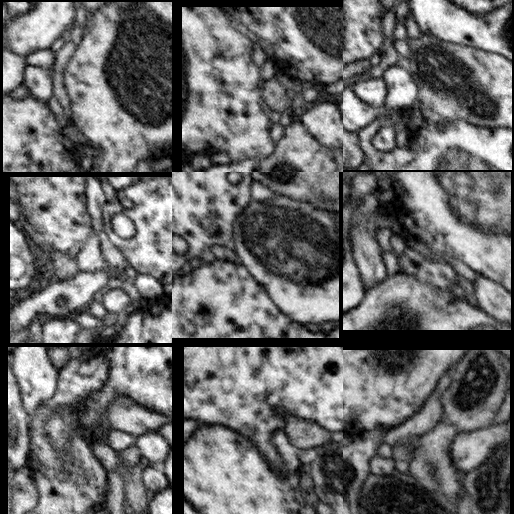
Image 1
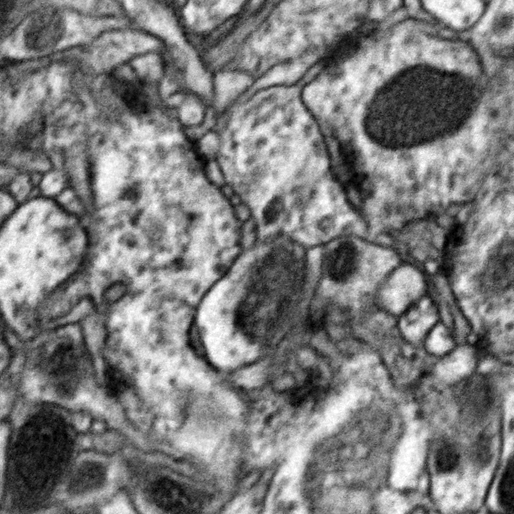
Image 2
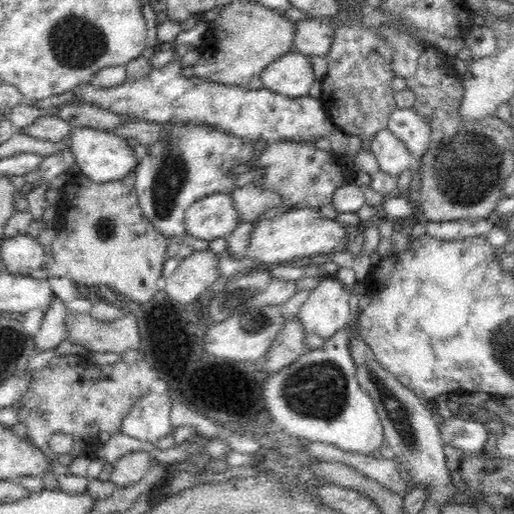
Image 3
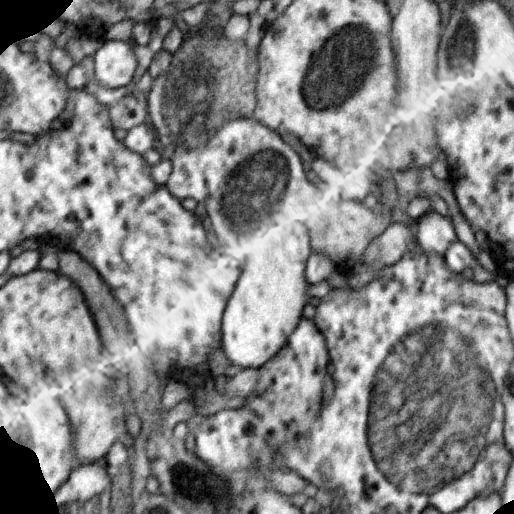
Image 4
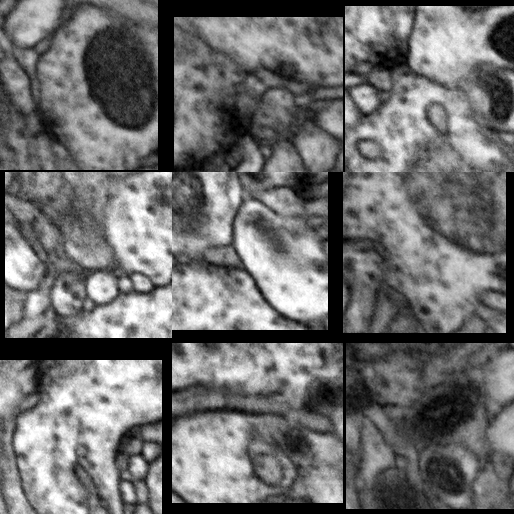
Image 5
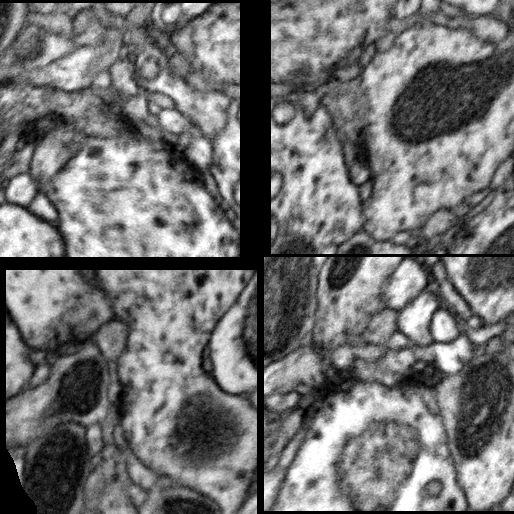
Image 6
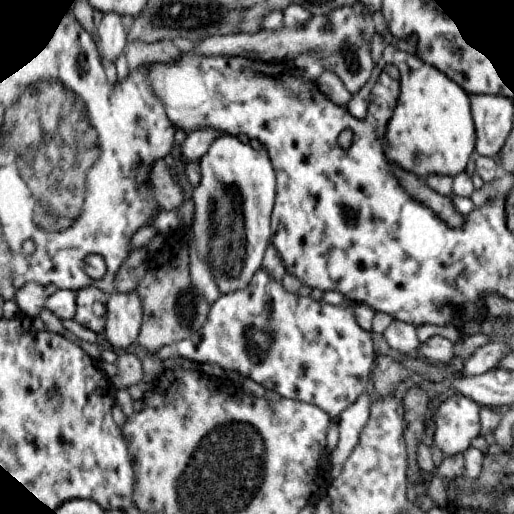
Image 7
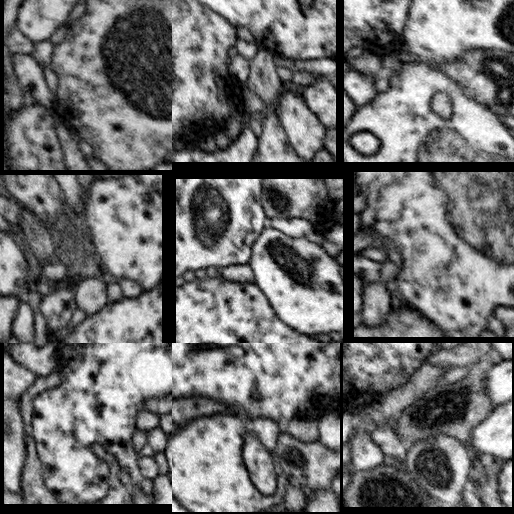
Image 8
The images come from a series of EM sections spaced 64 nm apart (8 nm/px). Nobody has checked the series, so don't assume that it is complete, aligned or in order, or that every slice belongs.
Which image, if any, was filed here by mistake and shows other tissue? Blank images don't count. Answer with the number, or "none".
3

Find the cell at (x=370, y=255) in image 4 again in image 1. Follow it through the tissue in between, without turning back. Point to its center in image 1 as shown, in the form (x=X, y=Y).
(x=324, y=121)

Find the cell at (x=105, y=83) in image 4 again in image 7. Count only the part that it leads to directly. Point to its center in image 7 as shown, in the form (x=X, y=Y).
(x=457, y=422)

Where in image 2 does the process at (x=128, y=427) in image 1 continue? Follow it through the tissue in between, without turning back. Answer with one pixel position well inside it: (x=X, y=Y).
(x=77, y=163)

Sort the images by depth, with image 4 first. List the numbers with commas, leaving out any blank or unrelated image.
4, 5, 8, 7, 2, 1, 6

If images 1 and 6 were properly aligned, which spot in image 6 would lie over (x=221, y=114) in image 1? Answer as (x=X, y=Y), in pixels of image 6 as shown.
(x=410, y=178)

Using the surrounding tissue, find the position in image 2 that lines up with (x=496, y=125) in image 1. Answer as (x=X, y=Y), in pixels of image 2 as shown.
(x=430, y=470)

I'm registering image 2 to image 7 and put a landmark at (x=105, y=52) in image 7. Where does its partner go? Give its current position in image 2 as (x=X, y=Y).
(x=251, y=508)

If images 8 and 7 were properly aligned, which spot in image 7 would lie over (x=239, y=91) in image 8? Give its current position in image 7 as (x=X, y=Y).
(x=161, y=381)

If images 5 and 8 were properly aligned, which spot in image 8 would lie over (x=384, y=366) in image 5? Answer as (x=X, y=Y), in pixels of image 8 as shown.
(x=371, y=366)

